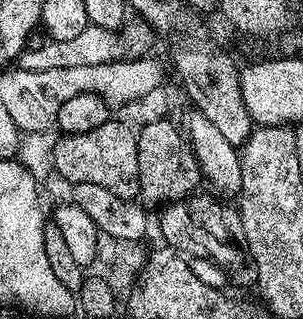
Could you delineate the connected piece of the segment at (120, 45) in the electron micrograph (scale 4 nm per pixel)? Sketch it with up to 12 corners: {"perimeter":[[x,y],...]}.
{"perimeter":[[88,24],[82,34],[20,53],[22,70],[140,58],[154,29]]}

